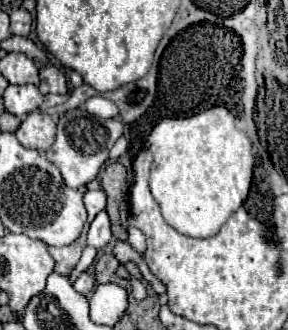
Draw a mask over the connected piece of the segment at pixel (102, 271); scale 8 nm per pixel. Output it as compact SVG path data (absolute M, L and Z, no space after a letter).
M104 253L98 263L96 263L96 283L116 283L122 285L124 281L120 277L116 277L116 267L120 263L116 261L116 257L112 253Z

